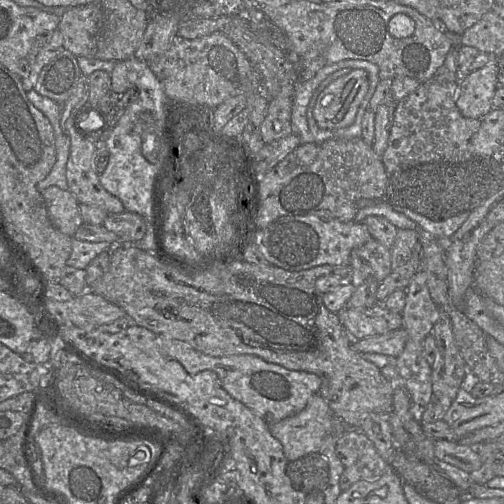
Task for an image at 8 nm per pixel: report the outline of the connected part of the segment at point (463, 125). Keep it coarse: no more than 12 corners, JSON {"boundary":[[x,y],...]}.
{"boundary":[[432,78],[397,102],[388,177],[478,157],[481,119]]}

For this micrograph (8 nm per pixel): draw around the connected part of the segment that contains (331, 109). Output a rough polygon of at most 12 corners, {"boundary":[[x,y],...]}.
{"boundary":[[364,70],[332,82],[313,117],[327,130],[349,127],[368,87]]}

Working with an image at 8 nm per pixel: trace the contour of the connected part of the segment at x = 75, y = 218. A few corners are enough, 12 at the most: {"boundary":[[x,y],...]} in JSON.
{"boundary":[[57,186],[41,194],[48,216],[73,237],[84,222],[75,196]]}

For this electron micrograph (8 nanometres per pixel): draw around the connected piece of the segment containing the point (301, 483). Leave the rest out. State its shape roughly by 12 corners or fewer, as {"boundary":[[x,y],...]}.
{"boundary":[[319,452],[288,461],[292,487],[323,492],[328,463]]}

